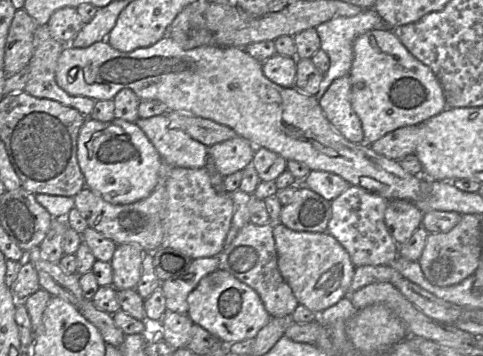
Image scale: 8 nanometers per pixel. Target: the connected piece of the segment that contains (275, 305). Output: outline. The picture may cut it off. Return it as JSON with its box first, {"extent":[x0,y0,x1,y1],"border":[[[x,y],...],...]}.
{"extent":[217,222,299,318],"border":[[[249,222],[238,230],[234,240],[228,246],[224,246],[217,258],[219,260],[218,269],[228,271],[242,283],[254,289],[272,318],[290,317],[298,306],[299,303],[291,287],[278,269],[273,225],[270,223],[259,226]]]}

